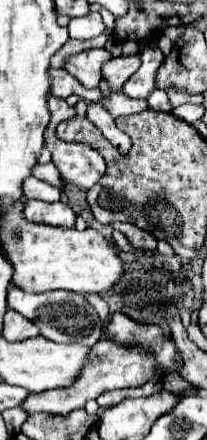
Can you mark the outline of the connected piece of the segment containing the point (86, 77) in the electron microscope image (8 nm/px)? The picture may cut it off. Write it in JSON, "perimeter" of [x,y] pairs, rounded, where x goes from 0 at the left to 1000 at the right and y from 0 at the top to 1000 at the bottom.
{"perimeter":[[[430,111],[314,134],[304,157],[382,180],[420,202],[449,202],[488,184],[488,148],[546,125],[517,111]]]}

